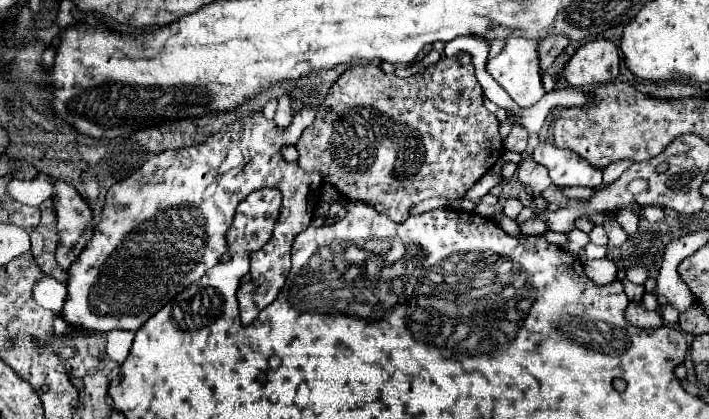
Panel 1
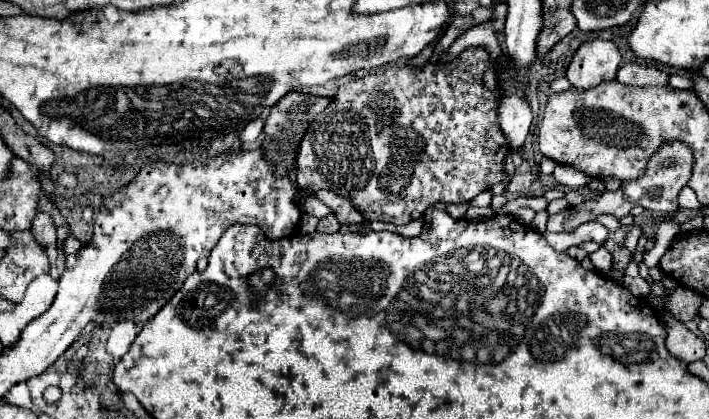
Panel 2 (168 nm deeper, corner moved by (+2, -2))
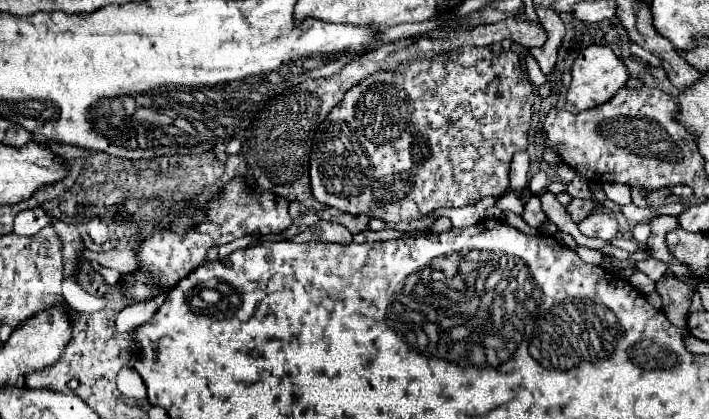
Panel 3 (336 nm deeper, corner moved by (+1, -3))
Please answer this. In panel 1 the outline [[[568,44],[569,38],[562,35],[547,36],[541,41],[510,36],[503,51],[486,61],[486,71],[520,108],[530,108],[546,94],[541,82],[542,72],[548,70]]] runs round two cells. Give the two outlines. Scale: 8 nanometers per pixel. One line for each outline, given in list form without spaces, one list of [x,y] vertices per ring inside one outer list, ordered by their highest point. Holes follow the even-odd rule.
[[[562,35],[547,36],[539,41],[539,62],[543,72],[548,70],[568,44],[570,44],[569,38]]]
[[[510,36],[497,56],[487,60],[486,71],[491,75],[495,83],[498,84],[510,96],[520,108],[530,108],[546,94],[542,78],[542,68],[539,62],[538,53],[539,40]]]

